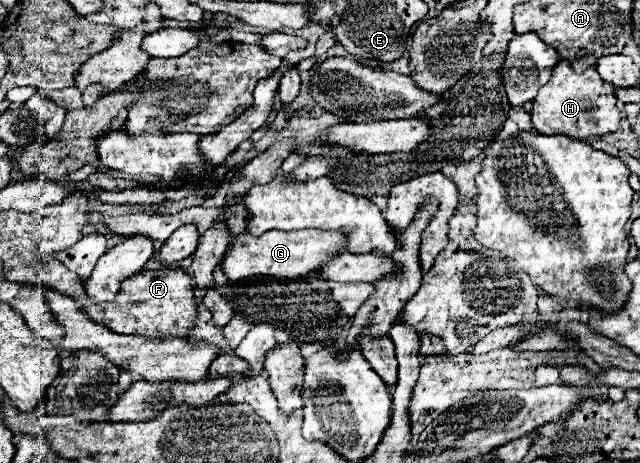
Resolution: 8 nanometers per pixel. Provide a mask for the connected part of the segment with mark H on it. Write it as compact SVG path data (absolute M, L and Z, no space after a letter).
M559 61L553 67L549 83L541 87L541 93L533 99L531 111L533 125L543 135L569 135L577 139L595 139L611 133L619 127L621 111L617 109L617 97L613 85L597 77L597 69L589 67L583 73L575 73L569 61Z

